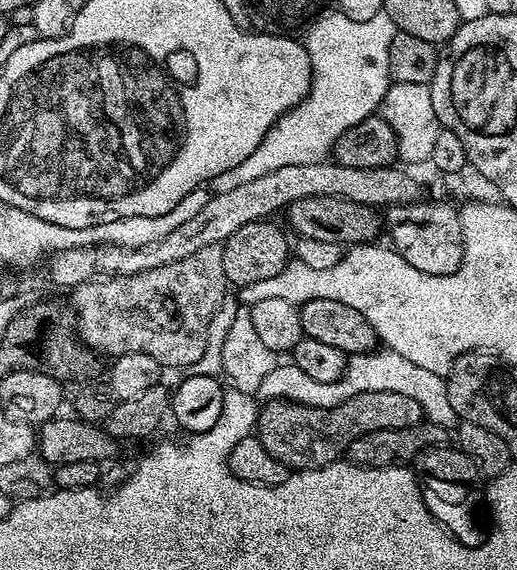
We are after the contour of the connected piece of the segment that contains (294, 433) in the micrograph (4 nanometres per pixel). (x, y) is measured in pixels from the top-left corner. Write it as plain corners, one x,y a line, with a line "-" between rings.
374,387
370,392
354,391
353,396
347,398
347,402
330,408
312,408
302,404
290,404
283,400
266,403
256,417
255,435
263,442
267,454
271,454
271,458
283,462
290,469
300,470
322,468
328,464
334,464
336,460
342,459
348,453
351,442
355,442
355,438
359,438
363,434
371,434
375,430
399,430
420,424
422,420
423,413
419,402
415,402
415,398
395,394
395,390
379,390

